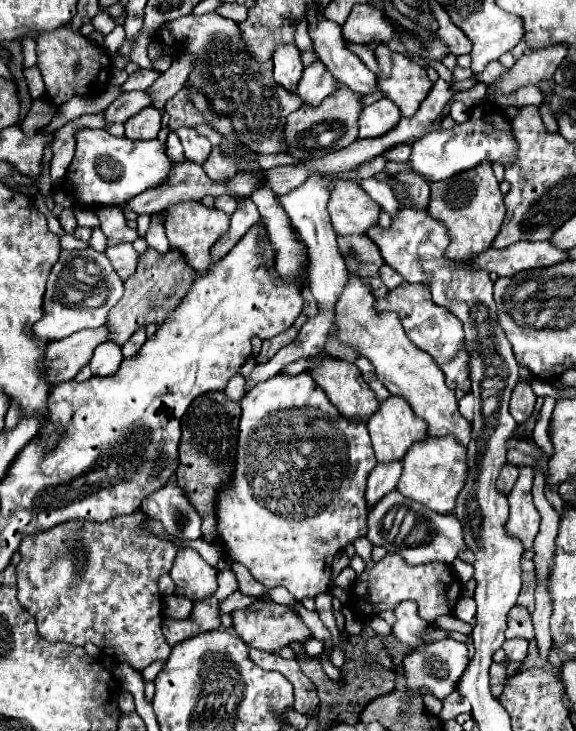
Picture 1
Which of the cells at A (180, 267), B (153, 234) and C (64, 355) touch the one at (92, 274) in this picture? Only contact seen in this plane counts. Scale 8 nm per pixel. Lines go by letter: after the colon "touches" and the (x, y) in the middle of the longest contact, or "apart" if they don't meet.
A: touches (116, 302)
B: apart
C: touches (76, 332)

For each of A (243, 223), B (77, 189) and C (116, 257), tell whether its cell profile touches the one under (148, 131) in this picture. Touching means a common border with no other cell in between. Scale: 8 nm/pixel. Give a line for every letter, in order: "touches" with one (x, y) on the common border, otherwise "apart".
A: apart
B: touches (139, 139)
C: apart

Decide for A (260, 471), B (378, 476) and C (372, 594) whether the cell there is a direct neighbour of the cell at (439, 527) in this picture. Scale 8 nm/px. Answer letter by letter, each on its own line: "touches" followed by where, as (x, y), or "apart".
A: touches (367, 523)
B: touches (382, 498)
C: touches (417, 564)

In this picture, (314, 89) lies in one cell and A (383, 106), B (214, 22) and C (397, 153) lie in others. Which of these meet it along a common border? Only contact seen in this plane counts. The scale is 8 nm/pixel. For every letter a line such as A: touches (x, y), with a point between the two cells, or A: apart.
A: apart
B: touches (299, 96)
C: apart

